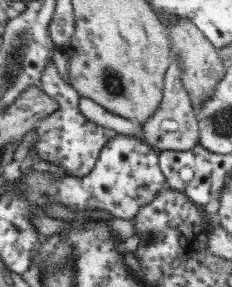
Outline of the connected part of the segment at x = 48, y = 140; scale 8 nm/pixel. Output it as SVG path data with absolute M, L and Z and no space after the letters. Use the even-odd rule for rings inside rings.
M49 63L45 67L45 71L41 75L41 81L39 81L39 87L47 97L55 99L57 105L59 105L57 111L47 115L35 127L35 135L37 135L37 145L35 147L37 147L37 153L41 155L41 161L61 165L61 169L67 173L67 177L77 177L77 179L85 177L93 169L103 145L109 143L113 137L117 137L117 133L109 131L101 125L95 125L93 121L85 119L79 113L79 93L75 93L75 89L71 85L65 85L59 79L53 63Z

